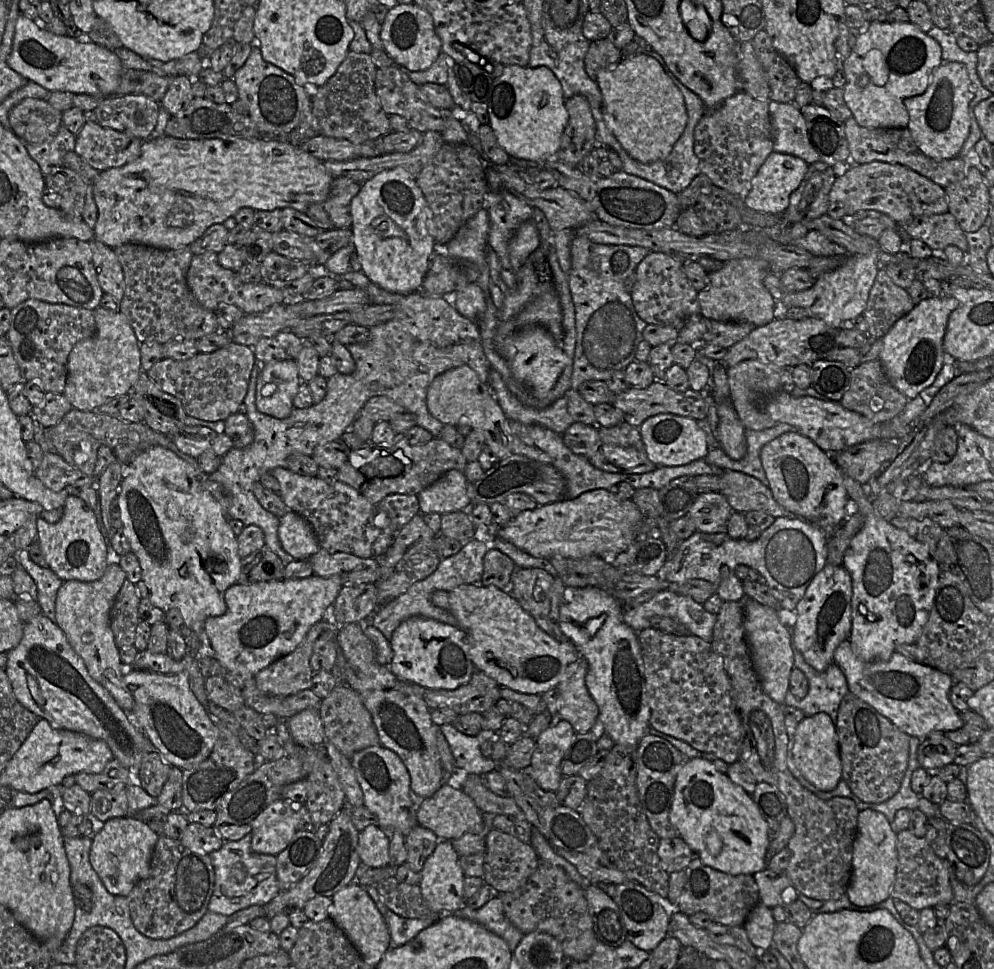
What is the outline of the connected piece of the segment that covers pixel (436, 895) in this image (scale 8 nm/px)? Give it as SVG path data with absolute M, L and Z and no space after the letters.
M439 840L420 872L419 888L426 905L435 913L465 907L464 873L459 856L448 840Z

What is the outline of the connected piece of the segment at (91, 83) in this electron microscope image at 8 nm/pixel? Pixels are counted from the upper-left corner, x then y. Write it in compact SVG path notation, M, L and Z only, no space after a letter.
M20 15L16 25L15 25L15 32L13 36L13 42L12 42L12 49L11 52L7 58L7 63L9 67L19 73L21 76L26 78L28 81L35 82L45 88L46 90L53 92L53 91L65 91L65 92L71 92L73 94L89 94L89 95L95 95L95 96L119 96L114 95L115 91L119 84L120 76L124 70L121 61L119 57L110 49L103 47L97 43L94 42L82 42L79 41L76 38L69 37L69 36L56 36L47 30L45 30L43 27L38 27L31 19L27 18L24 15Z

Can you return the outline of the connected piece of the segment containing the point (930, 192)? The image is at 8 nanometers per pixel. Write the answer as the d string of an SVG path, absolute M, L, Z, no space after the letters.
M873 161L853 164L837 176L829 192L827 215L832 219L865 210L879 211L905 225L919 216L948 212L948 202L945 189L929 178L901 164Z

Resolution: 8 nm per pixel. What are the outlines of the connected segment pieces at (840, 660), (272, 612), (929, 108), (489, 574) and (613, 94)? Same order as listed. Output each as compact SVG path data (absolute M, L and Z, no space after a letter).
M849 639L835 649L833 663L844 673L852 694L909 736L925 739L931 733L954 731L966 725L949 699L955 681L947 673L909 660L897 651L887 661L864 662L852 650Z
M314 574L301 579L231 585L224 594L226 612L205 620L205 632L215 658L231 673L253 678L301 644L308 630L323 619L327 608L334 604L342 588L340 579Z
M943 62L933 72L923 94L904 99L909 114L907 128L922 152L939 161L958 156L970 132L969 104L974 95L966 66L960 62Z
M490 548L483 558L483 586L496 586L506 592L511 575L516 568L514 562L503 552Z
M638 54L622 58L612 69L601 70L596 82L602 94L606 126L629 156L646 164L667 158L686 128L688 113L682 93L664 67L653 57Z

